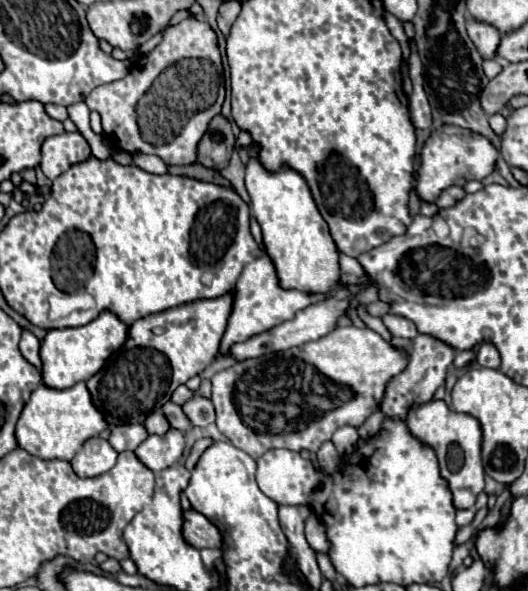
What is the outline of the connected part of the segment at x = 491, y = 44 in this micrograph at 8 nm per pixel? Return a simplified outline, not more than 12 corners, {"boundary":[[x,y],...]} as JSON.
{"boundary":[[468,18],[466,30],[482,58],[498,58],[502,36],[494,26]]}

